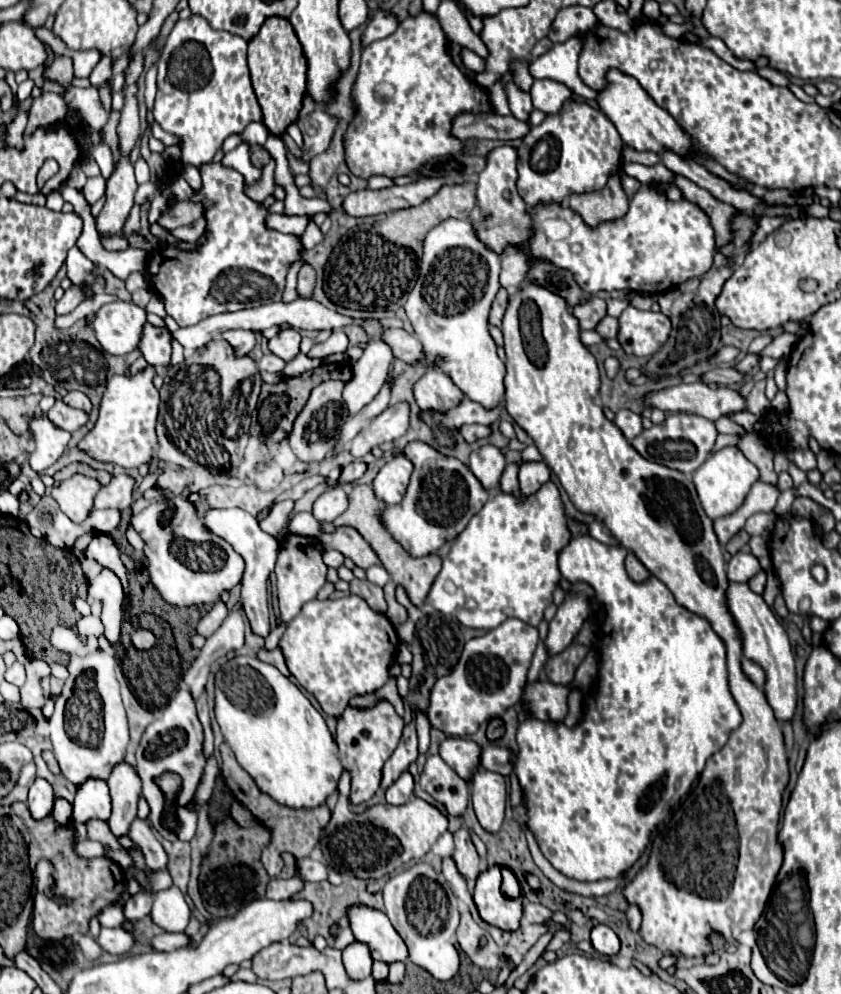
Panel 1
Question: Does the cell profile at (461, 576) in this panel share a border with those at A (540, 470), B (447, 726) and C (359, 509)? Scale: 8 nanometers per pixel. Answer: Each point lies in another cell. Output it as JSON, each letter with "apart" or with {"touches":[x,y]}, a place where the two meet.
{"A":{"touches":[537,490]},"B":{"touches":[517,619]},"C":{"touches":[433,581]}}

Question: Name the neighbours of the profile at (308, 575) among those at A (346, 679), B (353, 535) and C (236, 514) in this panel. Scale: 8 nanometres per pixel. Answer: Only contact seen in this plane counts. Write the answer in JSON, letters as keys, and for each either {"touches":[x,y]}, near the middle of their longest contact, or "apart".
{"A":{"touches":[301,608]},"B":{"touches":[318,544]},"C":{"touches":[276,559]}}

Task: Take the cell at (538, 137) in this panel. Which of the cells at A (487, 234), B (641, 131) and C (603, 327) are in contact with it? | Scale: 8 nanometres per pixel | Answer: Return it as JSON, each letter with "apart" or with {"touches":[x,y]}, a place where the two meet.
{"A":{"touches":[517,178]},"B":{"touches":[610,122]},"C":"apart"}

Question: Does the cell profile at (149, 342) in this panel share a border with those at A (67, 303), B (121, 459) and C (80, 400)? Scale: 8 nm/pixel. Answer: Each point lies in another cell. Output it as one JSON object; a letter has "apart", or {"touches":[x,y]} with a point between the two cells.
{"A":"apart","B":{"touches":[153,368]},"C":"apart"}

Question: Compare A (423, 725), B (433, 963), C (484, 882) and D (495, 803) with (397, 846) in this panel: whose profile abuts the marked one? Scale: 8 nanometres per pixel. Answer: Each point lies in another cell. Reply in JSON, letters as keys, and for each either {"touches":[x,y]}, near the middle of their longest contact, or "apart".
{"A":"apart","B":{"touches":[407,865]},"C":"apart","D":"apart"}

